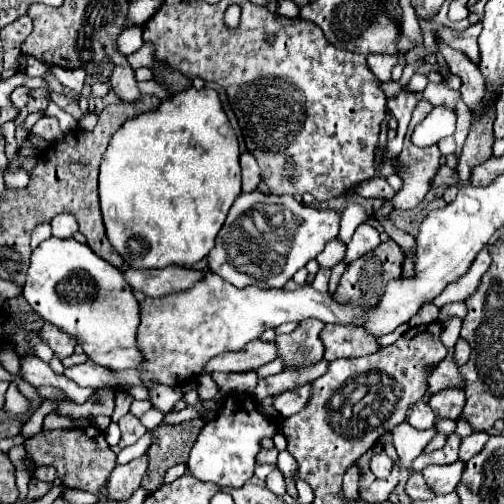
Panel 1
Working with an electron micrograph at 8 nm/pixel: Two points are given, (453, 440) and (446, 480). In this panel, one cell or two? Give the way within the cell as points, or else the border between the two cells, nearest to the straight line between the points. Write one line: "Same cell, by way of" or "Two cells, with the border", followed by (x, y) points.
Two cells, with the border (421, 471), (424, 470), (426, 466), (448, 465), (452, 464), (452, 462), (456, 462), (457, 459)

